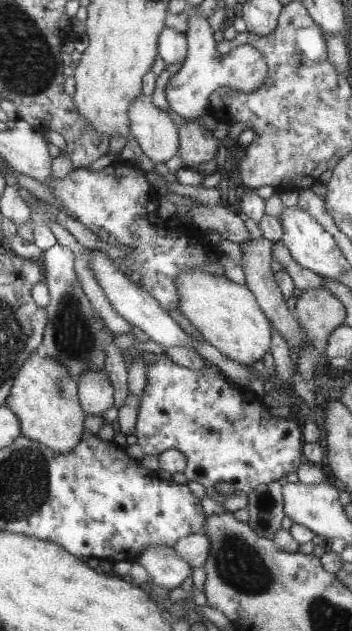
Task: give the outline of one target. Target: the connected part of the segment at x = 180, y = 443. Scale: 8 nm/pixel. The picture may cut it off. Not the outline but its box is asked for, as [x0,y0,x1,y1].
[135,355,302,512]

